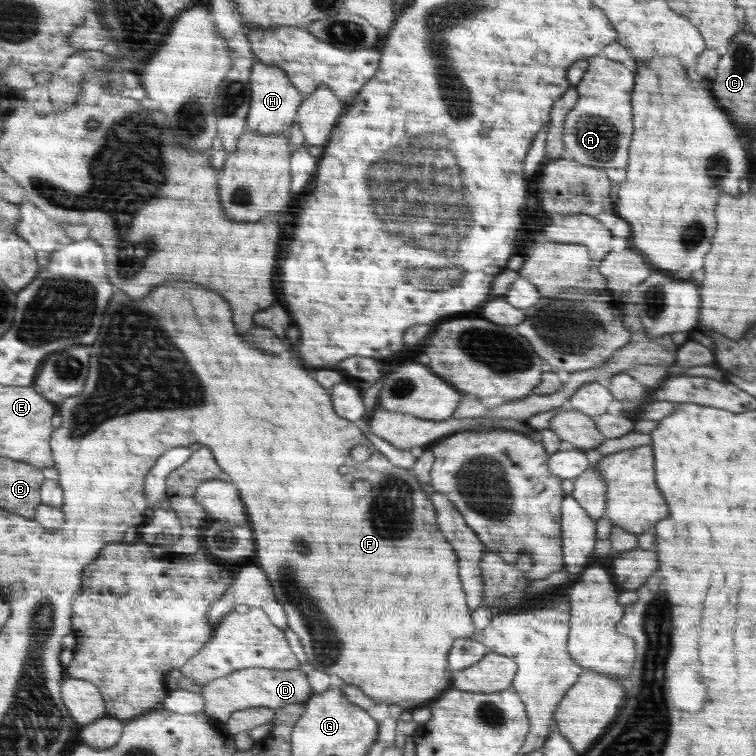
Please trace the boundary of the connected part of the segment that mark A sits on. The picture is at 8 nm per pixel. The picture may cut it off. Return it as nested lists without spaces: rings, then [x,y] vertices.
[[[601,54],[587,59],[588,70],[575,86],[578,99],[564,117],[562,142],[566,158],[596,168],[620,168],[628,162],[628,146],[632,140],[632,90],[636,75],[630,67]]]

